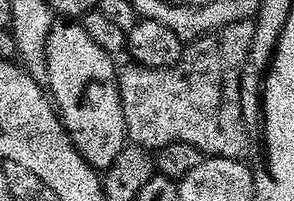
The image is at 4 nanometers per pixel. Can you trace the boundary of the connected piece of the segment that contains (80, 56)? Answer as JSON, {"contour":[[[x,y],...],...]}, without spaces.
{"contour":[[[73,18],[54,19],[53,29],[47,38],[46,70],[49,72],[47,88],[59,109],[61,123],[65,125],[79,154],[93,168],[108,170],[117,161],[119,154],[123,154],[129,140],[121,101],[119,68],[118,65],[113,65],[114,57],[105,52],[105,46],[101,44],[100,39],[94,33],[92,36],[81,24],[84,23]]]}

